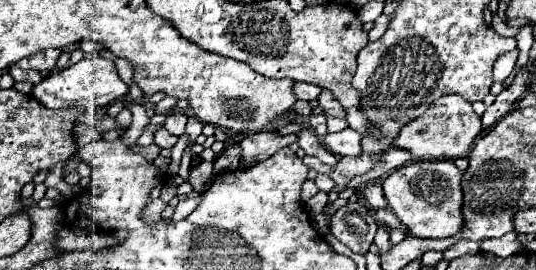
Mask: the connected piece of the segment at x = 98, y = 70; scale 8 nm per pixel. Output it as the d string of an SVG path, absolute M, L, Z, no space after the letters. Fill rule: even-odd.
M93 55L91 59L85 57L67 69L49 73L47 77L43 77L43 81L33 85L31 93L35 99L39 99L49 109L69 109L69 107L91 107L91 109L95 109L95 107L111 105L119 97L127 95L129 87L119 79L113 61L103 59L99 55Z

